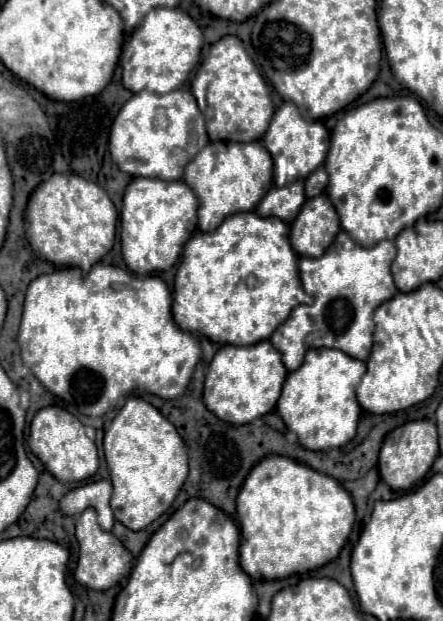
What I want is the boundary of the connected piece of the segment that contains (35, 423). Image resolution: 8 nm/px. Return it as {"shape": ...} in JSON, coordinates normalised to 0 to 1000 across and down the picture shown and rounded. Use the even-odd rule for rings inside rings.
{"shape":[[[97,655],[93,662],[84,662],[65,688],[61,713],[65,713],[65,723],[106,752],[106,758],[142,778],[156,778],[156,775],[174,778],[219,762],[223,736],[219,736],[214,713],[192,700],[187,681],[138,655]]]}

